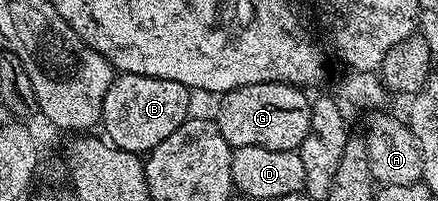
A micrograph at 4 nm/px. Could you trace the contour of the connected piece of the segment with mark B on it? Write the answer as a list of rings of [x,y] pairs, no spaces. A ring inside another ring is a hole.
[[[118,74],[111,89],[107,89],[107,97],[103,97],[100,126],[105,127],[104,138],[124,151],[153,151],[159,141],[171,137],[171,133],[175,133],[175,129],[179,129],[179,125],[190,118],[189,95],[191,96],[190,88],[179,81],[146,75]]]

